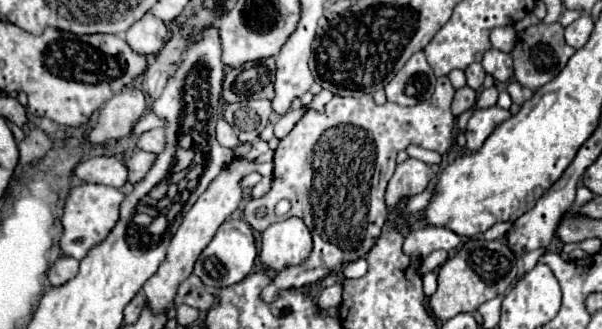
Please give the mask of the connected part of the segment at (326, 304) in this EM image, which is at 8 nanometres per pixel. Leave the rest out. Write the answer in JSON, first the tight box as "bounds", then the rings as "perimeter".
{"bounds":[317,284,341,310],"perimeter":[[[335,284],[335,286],[329,286],[321,292],[319,300],[317,300],[317,306],[321,310],[329,310],[329,308],[337,308],[341,302],[341,286]]]}

